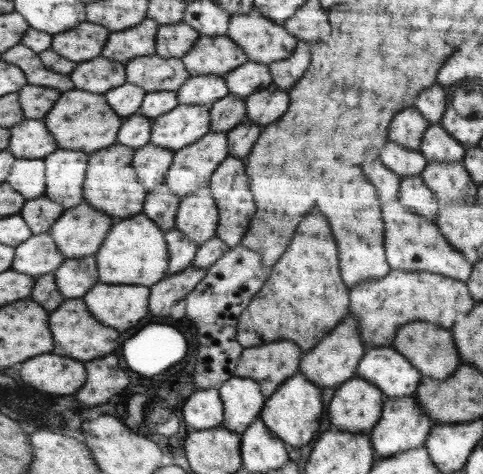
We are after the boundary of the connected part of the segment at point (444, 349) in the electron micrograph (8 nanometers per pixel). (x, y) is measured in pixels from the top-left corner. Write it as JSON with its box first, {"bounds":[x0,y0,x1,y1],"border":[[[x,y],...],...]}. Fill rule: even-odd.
{"bounds":[392,320,462,380],"border":[[[416,320],[405,324],[399,328],[392,346],[407,357],[420,370],[422,376],[428,376],[434,380],[446,380],[462,363],[454,334],[448,328],[440,328],[438,324],[432,324],[432,322]]]}

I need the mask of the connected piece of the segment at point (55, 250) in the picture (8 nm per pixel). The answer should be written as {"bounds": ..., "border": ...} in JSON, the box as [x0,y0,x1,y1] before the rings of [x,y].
{"bounds":[10,232,66,278],"border":[[[48,232],[33,235],[16,247],[14,266],[10,270],[35,278],[58,270],[66,257]]]}

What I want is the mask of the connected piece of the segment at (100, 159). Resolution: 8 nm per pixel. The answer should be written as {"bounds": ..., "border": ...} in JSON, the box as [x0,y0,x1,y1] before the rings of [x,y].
{"bounds":[83,142,147,220],"border":[[[116,142],[110,147],[90,154],[90,164],[87,168],[83,188],[83,203],[87,203],[92,209],[106,212],[108,216],[119,220],[142,212],[147,191],[141,183],[138,183],[132,167],[134,151],[134,148]]]}

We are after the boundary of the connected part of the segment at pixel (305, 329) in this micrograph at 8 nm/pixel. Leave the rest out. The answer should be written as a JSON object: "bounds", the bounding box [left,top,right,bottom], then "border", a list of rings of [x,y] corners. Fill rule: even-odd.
{"bounds":[236,212,348,352],"border":[[[312,212],[300,232],[295,232],[292,248],[284,252],[284,260],[271,266],[272,274],[264,286],[250,300],[250,305],[240,314],[236,328],[237,342],[244,348],[274,343],[280,338],[300,344],[310,352],[328,332],[332,332],[348,316],[348,290],[340,280],[338,250],[332,238],[331,224],[318,212]]]}

